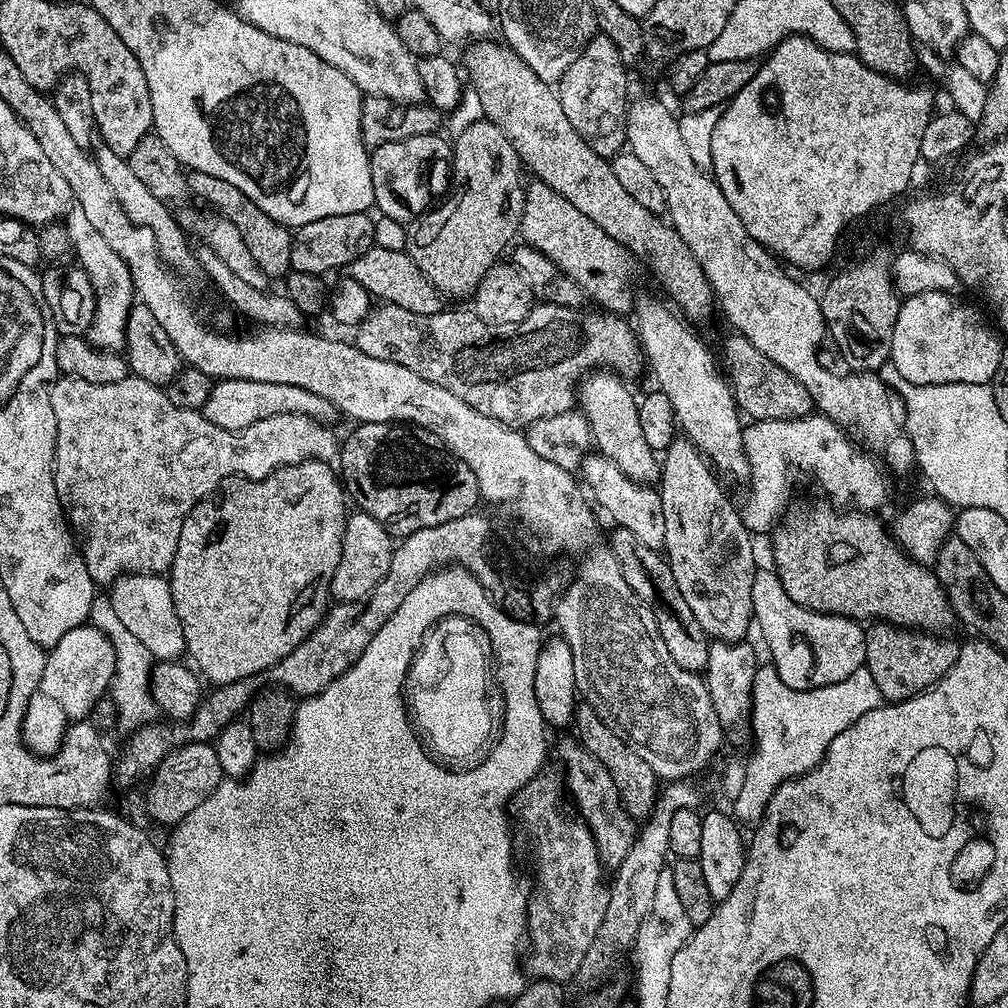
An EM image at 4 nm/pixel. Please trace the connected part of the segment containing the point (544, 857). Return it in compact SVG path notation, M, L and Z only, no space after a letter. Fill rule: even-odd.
M541 770L538 775L529 783L524 784L520 788L519 792L516 793L511 805L510 812L514 817L515 823L518 825L520 823L520 828L524 831L524 836L528 839L528 844L532 847L532 868L536 871L536 880L534 876L534 887L531 889L528 898L528 931L534 932L534 940L536 940L536 954L540 956L546 956L546 968L544 970L544 979L558 981L560 983L566 984L575 979L577 973L580 972L582 966L582 961L586 958L586 950L590 949L591 943L594 940L594 936L598 931L598 926L602 925L602 918L605 917L609 885L606 883L606 878L604 882L604 872L606 873L605 865L600 859L600 851L596 849L596 839L592 836L591 830L588 828L587 824L583 820L577 818L575 815L572 816L568 813L568 808L564 805L564 800L566 801L566 785L562 779L561 773L548 772L549 770Z

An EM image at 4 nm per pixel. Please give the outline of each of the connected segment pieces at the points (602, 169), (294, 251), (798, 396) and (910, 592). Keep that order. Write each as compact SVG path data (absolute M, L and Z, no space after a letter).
M485 38L469 43L464 64L462 60L470 86L478 92L482 102L483 119L506 134L520 155L521 165L529 173L532 171L535 179L562 194L570 206L578 206L590 222L610 234L614 242L626 246L626 250L630 250L643 267L645 264L685 321L706 319L712 308L714 312L712 287L702 266L698 266L698 258L690 254L690 246L682 242L678 230L663 215L641 206L619 184L611 163L605 157L594 154L594 150L582 142L578 130L570 126L566 110L562 110L557 89L542 82L542 78L538 78L538 74L534 74L534 70L530 70L530 66L526 66L526 62L522 62L522 58L518 58L507 44L493 42L493 39Z
M368 212L354 214L334 214L318 218L318 222L306 222L306 226L292 232L292 249L290 250L291 271L305 272L315 276L324 276L328 272L347 269L354 258L366 254L374 247L374 220Z
M732 334L724 344L724 362L722 358L722 372L729 384L732 385L732 397L736 400L736 407L745 417L757 420L790 420L811 416L814 405L810 398L810 390L798 382L782 366L770 362L754 342L744 336Z
M827 503L824 504L810 509L809 512L800 512L786 522L784 520L771 533L771 563L774 565L776 576L782 582L782 590L786 590L791 600L798 602L798 606L815 612L825 612L831 616L849 616L857 622L897 624L900 628L933 634L943 633L948 630L944 628L954 624L952 607L935 571L912 559L896 543L886 524L879 520L879 515L859 510L844 510L841 511L844 512L841 516L835 516L831 512L833 509Z

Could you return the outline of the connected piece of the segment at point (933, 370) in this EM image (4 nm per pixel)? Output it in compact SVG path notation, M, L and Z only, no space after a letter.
M947 291L924 292L918 293L917 296L907 297L901 303L900 309L898 310L898 322L894 322L894 338L892 339L890 363L896 367L896 373L906 382L910 382L911 384L988 384L996 379L996 371L1000 365L1000 354L1002 351L1002 345L1000 345L999 340L1001 337L991 327L988 329L974 313L967 312L964 308L956 308L955 302L950 297L952 296Z

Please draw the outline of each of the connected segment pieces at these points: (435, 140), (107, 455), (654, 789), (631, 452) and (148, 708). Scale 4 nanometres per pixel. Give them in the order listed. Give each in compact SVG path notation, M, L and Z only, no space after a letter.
M443 135L407 136L401 140L391 140L382 146L371 149L370 174L374 182L375 207L380 216L389 216L402 225L421 217L433 207L434 199L440 198L449 191L450 173L452 170L452 144L443 140Z
M61 375L49 387L50 406L54 410L54 422L56 423L56 449L54 450L54 486L64 507L64 514L68 518L68 526L75 536L77 545L86 562L86 570L90 570L90 578L97 586L111 585L122 575L129 572L147 572L149 574L164 574L171 569L174 562L174 554L178 550L178 534L182 534L182 522L194 510L194 506L202 500L207 500L229 478L243 478L246 480L261 480L272 473L275 468L284 468L287 464L297 464L307 460L323 460L332 462L337 459L341 441L331 432L327 423L320 423L312 417L302 414L284 413L272 418L265 418L247 426L242 430L226 430L216 426L214 422L206 419L200 410L182 410L182 406L174 406L170 402L167 391L159 384L151 384L137 376L128 375L122 382L110 382L109 384L95 384L86 382L77 376Z
M586 702L577 703L575 728L575 739L580 741L580 745L586 751L594 754L594 758L598 758L598 762L602 762L606 770L610 770L610 778L614 778L618 786L618 794L629 814L637 818L647 818L656 804L658 795L658 777L650 762L638 758L638 754L634 754L631 746L617 732L610 730L610 726L606 726L606 722L602 722L599 714Z
M593 370L580 381L578 385L578 408L583 413L586 422L589 424L589 430L592 432L592 443L595 451L601 456L610 458L626 474L628 478L639 484L649 486L659 485L661 461L657 453L650 450L646 443L646 437L642 434L642 426L638 422L638 410L640 409L637 397L632 397L632 392L624 384L617 373L611 370Z
M98 592L91 600L88 620L96 629L102 630L110 638L111 645L115 648L115 673L112 675L108 694L113 705L116 723L118 722L125 732L131 732L139 726L155 721L160 709L150 689L150 673L154 665L154 657L119 620L108 593Z

